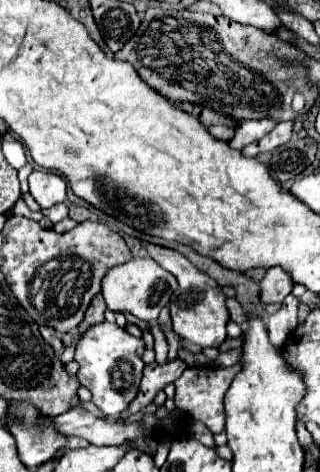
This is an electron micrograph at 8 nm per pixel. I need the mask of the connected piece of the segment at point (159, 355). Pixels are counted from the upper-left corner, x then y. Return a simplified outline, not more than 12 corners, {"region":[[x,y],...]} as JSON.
{"region":[[152,324],[156,362],[166,362],[168,342],[158,324]]}

